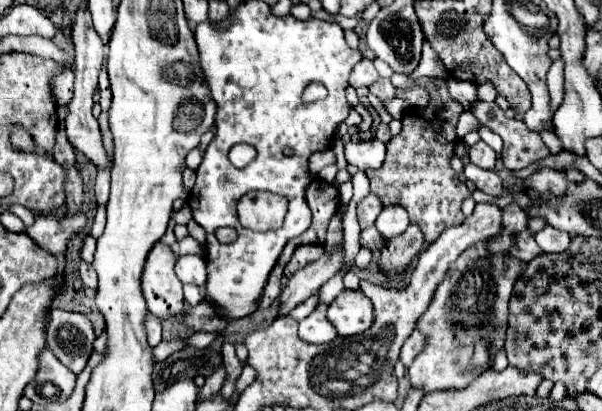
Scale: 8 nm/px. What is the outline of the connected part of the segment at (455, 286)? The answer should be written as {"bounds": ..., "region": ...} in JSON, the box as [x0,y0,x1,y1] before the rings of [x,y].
{"bounds":[408,246,522,394],"region":[[[484,246],[484,256],[476,260],[474,270],[466,270],[460,280],[452,280],[450,272],[440,282],[434,292],[434,300],[426,314],[418,322],[418,330],[428,336],[426,350],[416,356],[412,366],[408,368],[408,376],[412,386],[424,386],[426,394],[434,390],[450,390],[468,386],[478,374],[486,368],[476,370],[474,374],[466,374],[470,364],[476,340],[484,338],[488,342],[490,354],[494,356],[506,338],[506,318],[508,318],[508,300],[512,294],[512,286],[516,276],[522,272],[522,262],[516,258],[504,258],[502,254],[488,254]]]}

